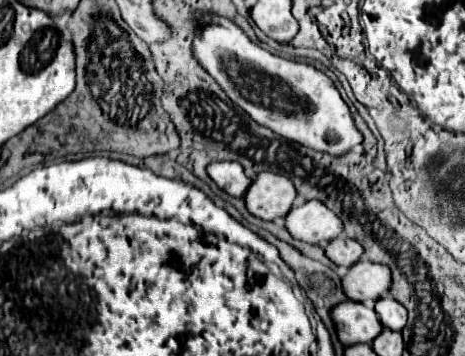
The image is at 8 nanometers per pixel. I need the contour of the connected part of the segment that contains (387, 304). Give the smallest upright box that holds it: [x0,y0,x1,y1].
[375,295,407,331]

